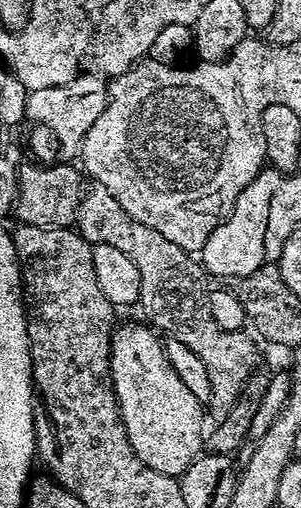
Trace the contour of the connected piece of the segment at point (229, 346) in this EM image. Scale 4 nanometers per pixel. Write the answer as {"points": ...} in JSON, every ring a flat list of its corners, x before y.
{"points":[[94,184,92,188,90,193,88,190,82,196,77,209,77,232,92,246,119,247,119,251,123,251,123,255,128,255,135,267,139,267,139,309,150,317,148,320,162,334,179,339,179,343,199,355,203,367,207,367,207,379,211,379,211,400,207,409,213,412,214,422,221,421,227,411,235,407,235,399,239,399,245,381,258,368,258,342,248,332,228,333,219,327,219,323,215,323,209,302,211,285,196,256,183,251,183,247,175,247,175,243,159,235,155,227,147,227,147,223,131,219,131,215,119,207,119,199,115,199,115,195,111,195,111,191,102,185]]}

